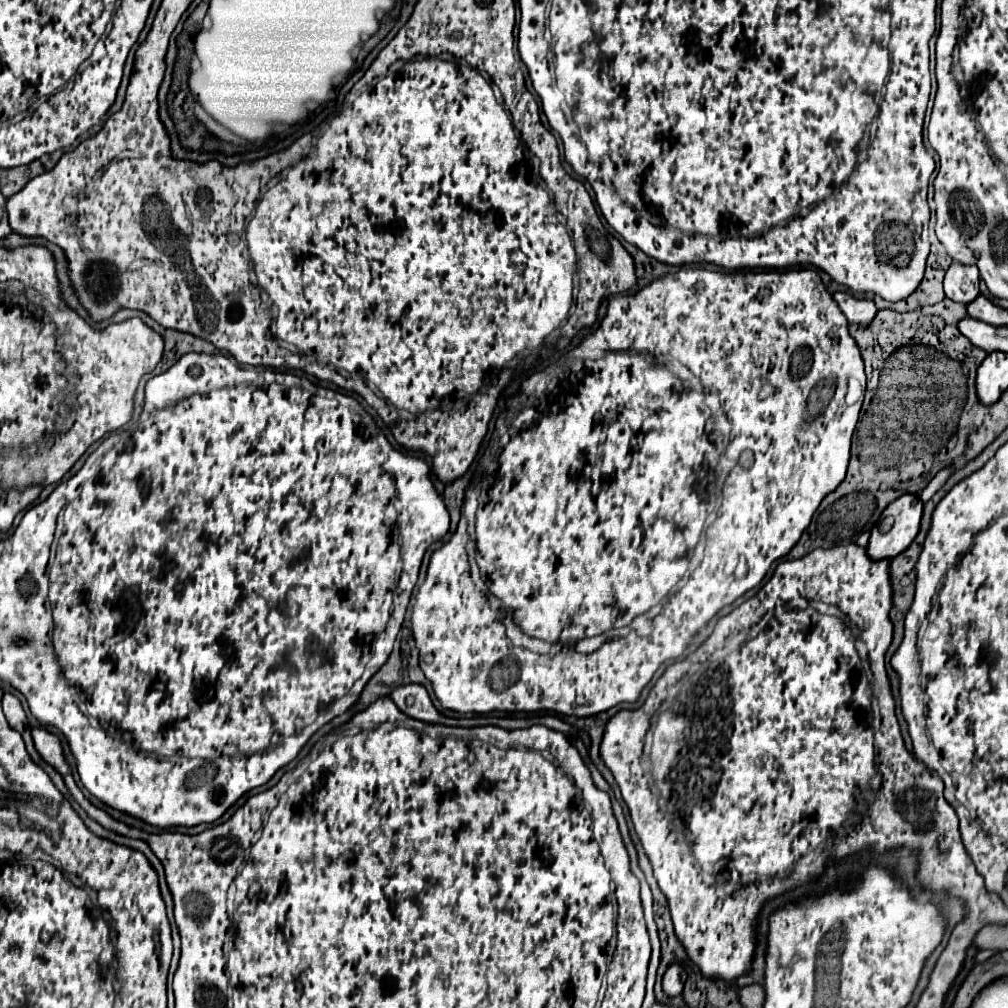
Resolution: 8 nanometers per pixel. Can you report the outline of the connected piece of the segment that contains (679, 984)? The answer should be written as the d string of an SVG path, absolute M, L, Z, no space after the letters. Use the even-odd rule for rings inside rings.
M679 962L671 964L671 966L667 968L665 976L663 976L663 990L665 990L665 994L669 994L669 996L679 996L681 990L683 990L683 986L685 986L685 978L687 978L685 968L683 968Z

